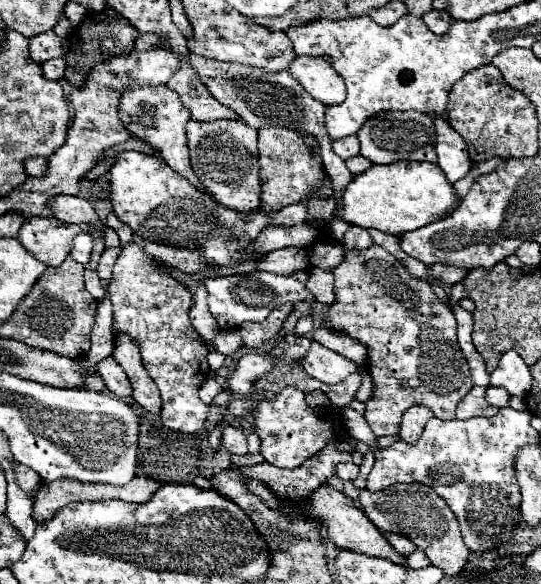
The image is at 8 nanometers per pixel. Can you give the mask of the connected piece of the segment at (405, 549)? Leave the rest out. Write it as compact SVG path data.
M390 536L388 542L390 542L390 544L396 548L396 552L402 554L404 558L408 558L408 556L416 550L416 546L414 546L408 538L404 538L404 536Z

